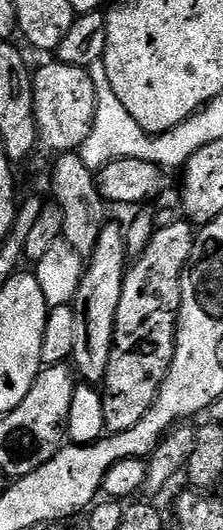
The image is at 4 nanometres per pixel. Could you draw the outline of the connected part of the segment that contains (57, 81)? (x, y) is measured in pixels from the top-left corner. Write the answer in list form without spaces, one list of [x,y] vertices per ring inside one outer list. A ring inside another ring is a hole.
[[[50,60],[38,70],[36,67],[33,74],[33,115],[37,121],[40,149],[45,149],[49,156],[80,151],[89,141],[91,128],[97,125],[99,86],[93,83],[89,74],[92,73],[84,66],[72,66],[56,60]]]

